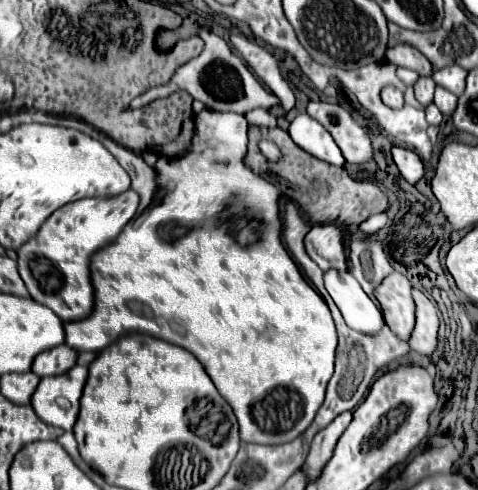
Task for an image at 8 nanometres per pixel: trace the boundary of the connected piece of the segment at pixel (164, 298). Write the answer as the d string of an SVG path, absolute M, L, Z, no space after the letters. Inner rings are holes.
M203 111L195 115L195 147L186 153L175 157L159 157L155 163L157 181L161 183L161 195L157 195L157 203L145 215L139 215L137 219L129 221L129 227L121 231L117 237L117 243L111 243L105 247L105 251L97 251L93 255L93 287L97 287L97 307L93 309L93 315L83 321L65 323L65 345L73 347L75 351L101 351L109 343L121 337L121 333L149 333L153 337L159 337L163 341L169 341L173 345L179 345L187 351L191 351L201 365L205 367L207 375L215 383L217 391L223 395L223 399L233 407L237 423L239 423L239 435L245 443L263 443L263 445L275 445L275 443L287 443L299 437L315 419L317 409L323 403L327 383L333 375L333 361L335 361L335 347L337 347L337 333L331 319L329 307L323 303L321 295L303 279L301 271L297 269L295 261L289 257L281 243L281 219L277 219L277 201L281 191L271 185L269 181L257 177L253 171L249 171L243 165L243 157L247 153L247 137L249 123L243 115L237 113L217 113L217 111ZM233 219L257 219L259 223L265 223L265 231L261 231L261 239L257 243L251 243L249 247L241 247L233 239Z

